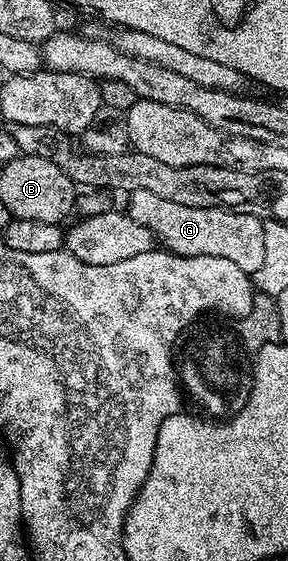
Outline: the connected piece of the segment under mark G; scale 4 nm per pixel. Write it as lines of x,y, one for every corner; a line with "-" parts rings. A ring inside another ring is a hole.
132,191
128,201
130,217
136,219
136,223
148,227
148,231
152,231
171,253
181,257
212,255
232,259
236,267
251,275
264,264
264,222
261,217
235,213
232,209
221,207
184,207
184,203
160,199
160,195
155,195
153,191

